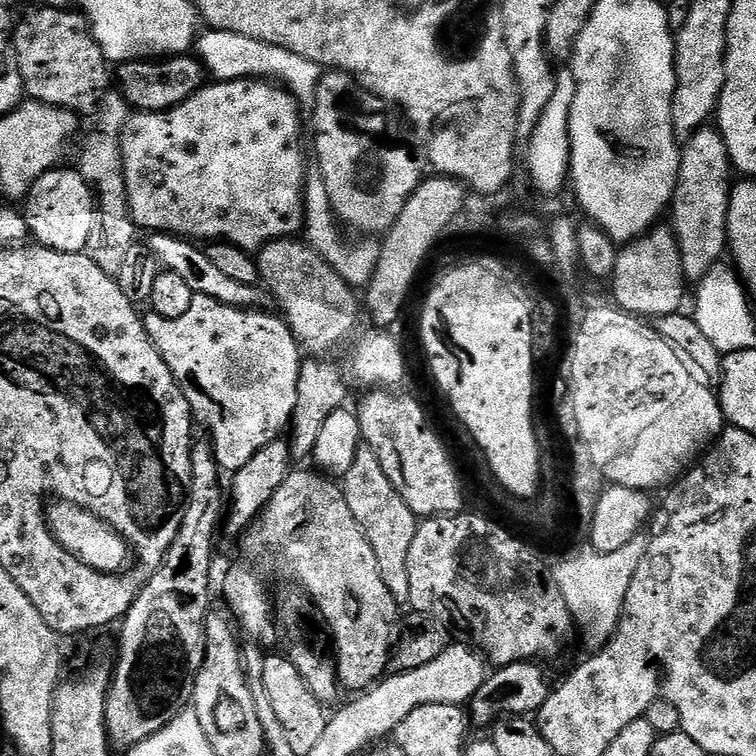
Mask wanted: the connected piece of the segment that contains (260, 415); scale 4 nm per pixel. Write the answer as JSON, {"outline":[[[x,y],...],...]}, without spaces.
{"outline":[[[193,295],[190,310],[186,310],[182,318],[163,320],[151,314],[144,316],[146,330],[166,366],[170,366],[170,374],[174,374],[176,384],[190,406],[193,421],[209,432],[207,435],[216,460],[228,474],[242,470],[262,446],[281,439],[292,422],[294,402],[298,402],[302,349],[291,328],[279,315],[276,316],[267,316],[264,310],[231,308],[214,298],[198,295]]]}

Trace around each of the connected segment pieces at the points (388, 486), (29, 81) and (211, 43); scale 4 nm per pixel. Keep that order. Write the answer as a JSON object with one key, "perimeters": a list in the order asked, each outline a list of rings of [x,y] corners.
{"perimeters":[[[[361,443],[354,454],[354,462],[342,478],[342,487],[346,506],[350,506],[354,518],[358,518],[358,526],[362,526],[374,550],[374,558],[378,558],[378,571],[382,573],[382,582],[386,582],[386,590],[394,594],[397,604],[407,605],[410,598],[408,559],[410,545],[414,543],[417,516],[410,510],[410,506],[406,506],[402,494],[394,490],[394,482],[386,478],[386,470],[382,470],[378,454],[374,454],[372,447],[366,443]]],[[[33,7],[34,10],[24,21],[14,28],[12,44],[16,47],[18,70],[22,74],[25,93],[38,102],[46,102],[50,106],[65,108],[77,114],[95,113],[99,109],[102,98],[110,91],[108,84],[108,59],[102,54],[98,42],[91,36],[87,16],[76,10],[67,8]]],[[[208,30],[205,33],[205,36],[203,33],[195,41],[194,52],[206,65],[207,75],[213,81],[263,78],[287,86],[301,105],[311,106],[316,101],[322,68],[321,65],[310,62],[310,58],[302,58],[302,54],[294,54],[270,42],[258,42],[258,38],[246,38],[246,34],[215,30]]]]}

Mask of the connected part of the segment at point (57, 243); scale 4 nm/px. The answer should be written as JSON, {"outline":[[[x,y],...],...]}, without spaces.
{"outline":[[[57,166],[51,168],[30,190],[27,200],[22,204],[22,215],[28,224],[28,230],[39,247],[58,250],[59,252],[84,252],[90,242],[90,234],[94,234],[96,221],[96,198],[92,194],[92,187],[82,178],[82,174],[75,167],[64,168]]]}

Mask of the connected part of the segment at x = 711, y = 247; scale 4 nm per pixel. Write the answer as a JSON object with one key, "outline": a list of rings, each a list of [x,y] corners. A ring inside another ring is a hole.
{"outline":[[[705,126],[683,141],[680,152],[680,169],[676,172],[676,189],[672,192],[672,221],[670,227],[676,234],[678,250],[682,254],[682,270],[685,281],[695,286],[708,271],[725,259],[728,248],[728,203],[732,201],[734,191],[734,169],[732,159],[726,150],[719,127]]]}

